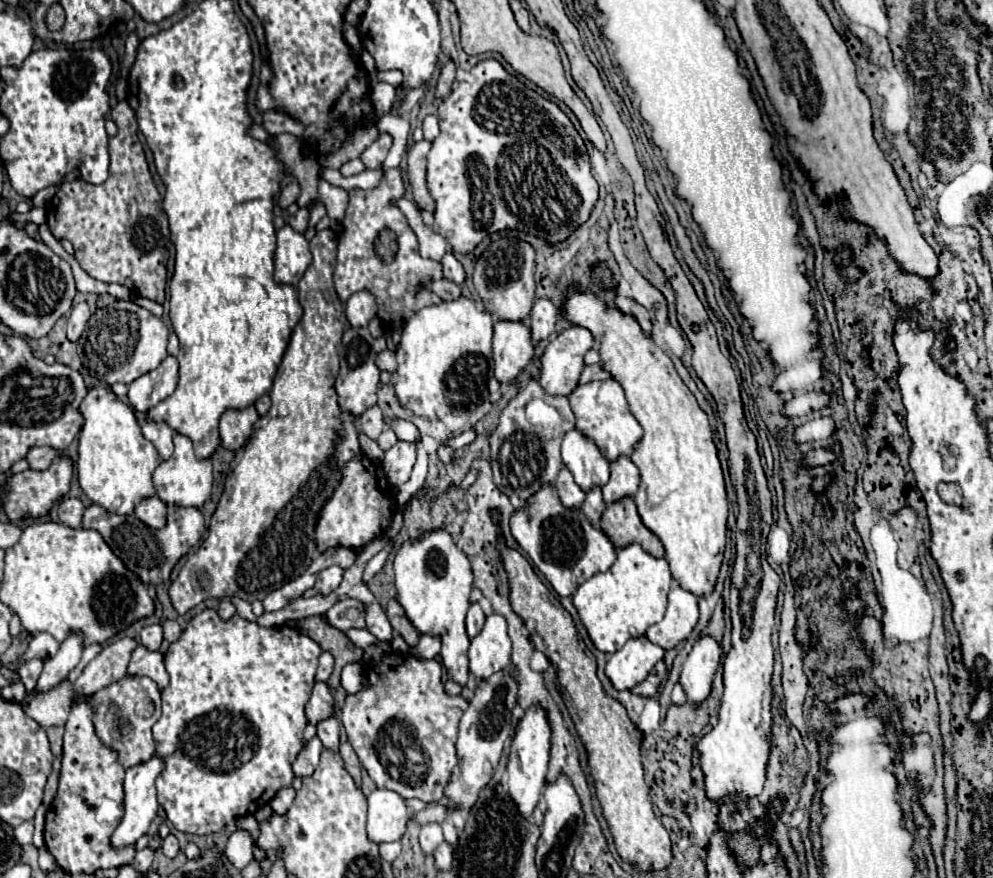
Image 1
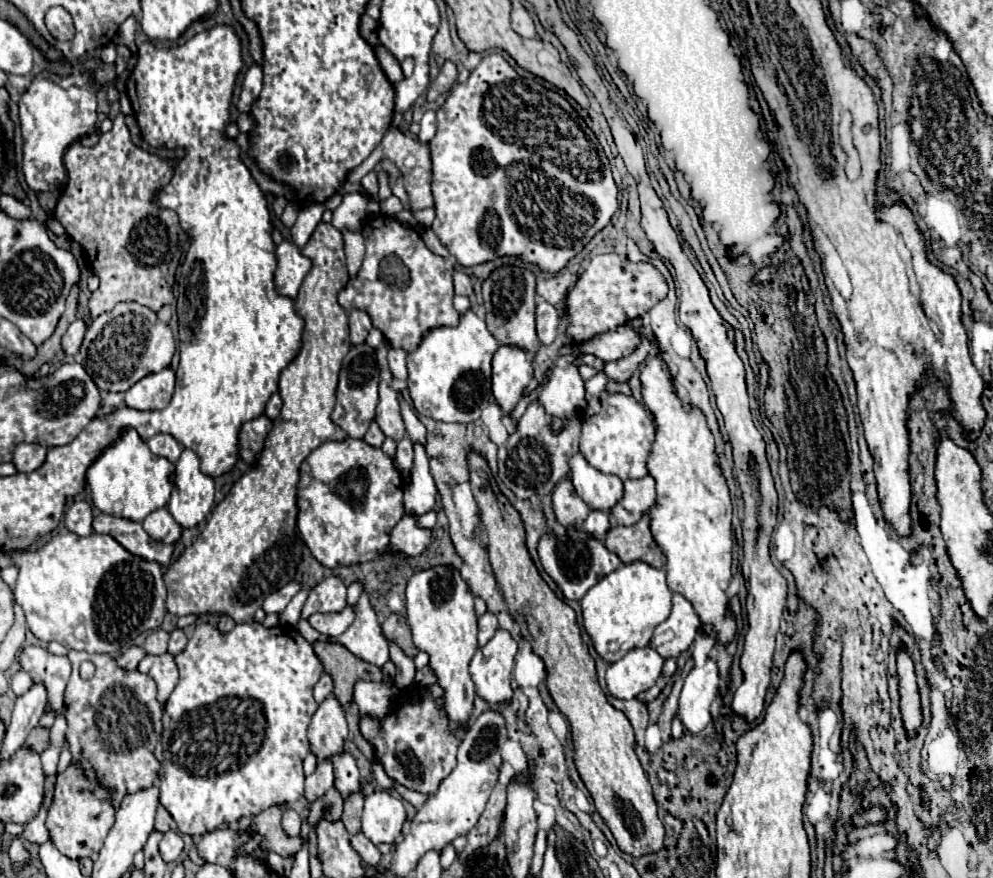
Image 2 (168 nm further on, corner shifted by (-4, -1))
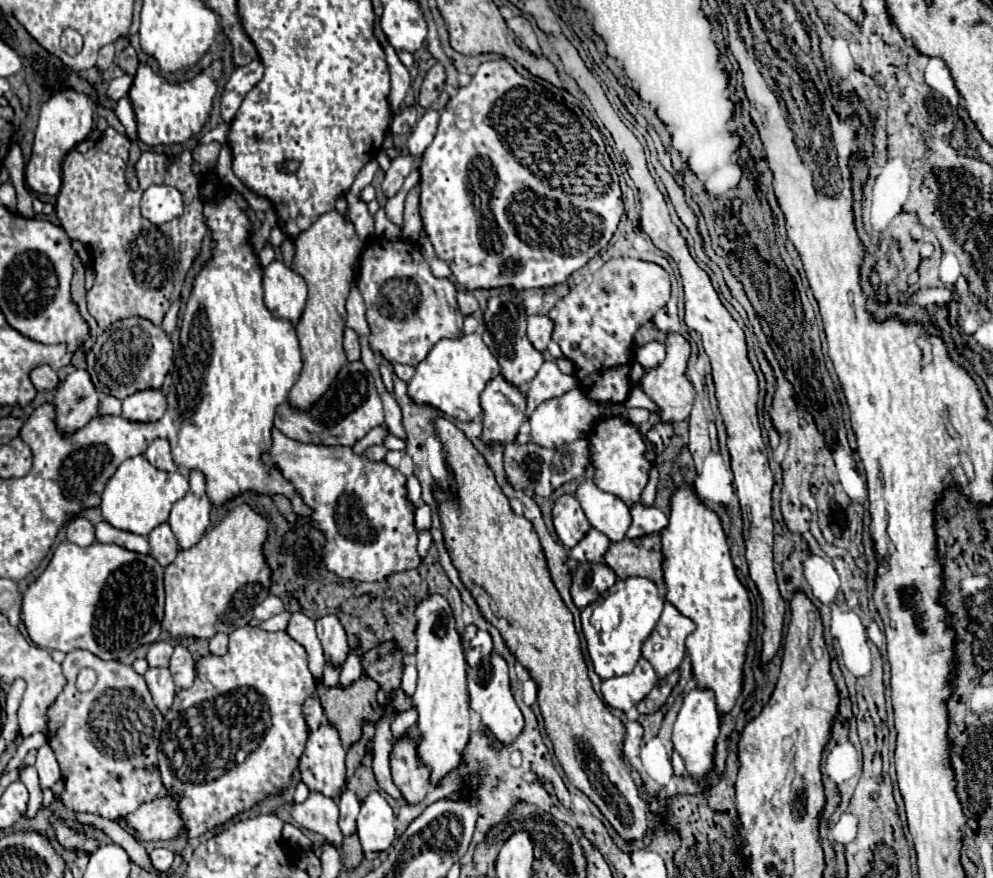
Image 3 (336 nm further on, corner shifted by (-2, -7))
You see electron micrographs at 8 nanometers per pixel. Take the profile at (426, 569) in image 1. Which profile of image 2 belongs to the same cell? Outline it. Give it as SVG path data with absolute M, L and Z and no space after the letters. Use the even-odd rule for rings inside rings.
M449 565L415 571L407 583L407 621L413 631L415 645L431 657L429 665L439 679L437 683L445 691L443 707L451 721L449 727L457 729L459 723L467 723L473 709L475 683L469 675L469 661L479 647L473 595L461 573Z

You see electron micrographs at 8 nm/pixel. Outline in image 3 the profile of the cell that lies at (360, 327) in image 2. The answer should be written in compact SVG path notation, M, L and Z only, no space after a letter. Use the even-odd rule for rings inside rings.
M345 329L345 341L343 341L343 347L345 347L345 355L347 355L347 361L357 361L359 359L359 337L353 329Z

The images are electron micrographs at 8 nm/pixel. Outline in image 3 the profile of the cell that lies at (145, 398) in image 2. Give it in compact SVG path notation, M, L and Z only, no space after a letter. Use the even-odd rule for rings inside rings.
M143 391L143 393L135 393L135 397L127 397L123 399L123 417L127 421L141 421L141 423L149 423L149 421L157 421L163 417L167 409L167 399L161 391Z

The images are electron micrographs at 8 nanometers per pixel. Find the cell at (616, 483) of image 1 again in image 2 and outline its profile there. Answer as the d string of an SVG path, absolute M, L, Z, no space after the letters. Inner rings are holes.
M649 475L641 479L625 479L623 487L623 497L617 501L611 515L619 525L633 525L653 505L655 481Z

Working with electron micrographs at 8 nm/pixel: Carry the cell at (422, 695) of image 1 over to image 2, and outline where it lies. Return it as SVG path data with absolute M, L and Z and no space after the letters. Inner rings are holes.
M417 693L415 699L409 695L401 695L395 701L395 707L399 709L391 709L383 721L379 721L373 715L361 715L359 717L359 731L361 735L369 741L369 745L375 749L375 759L383 765L387 777L391 777L395 783L411 789L411 791L419 791L425 795L433 795L441 781L455 769L455 753L457 753L457 745L459 745L459 737L455 731L449 729L449 717L445 715L445 711L441 709L441 705L437 703L437 699L431 693Z

